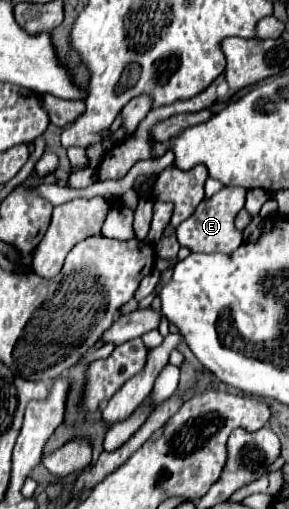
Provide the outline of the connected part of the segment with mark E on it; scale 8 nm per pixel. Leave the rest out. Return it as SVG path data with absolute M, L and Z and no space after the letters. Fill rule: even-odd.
M226 186L226 190L214 194L212 198L206 198L198 210L178 226L176 236L182 246L188 246L192 252L220 252L220 254L232 254L243 243L242 231L238 230L234 224L234 216L244 208L246 202L246 190L242 188L232 188Z

